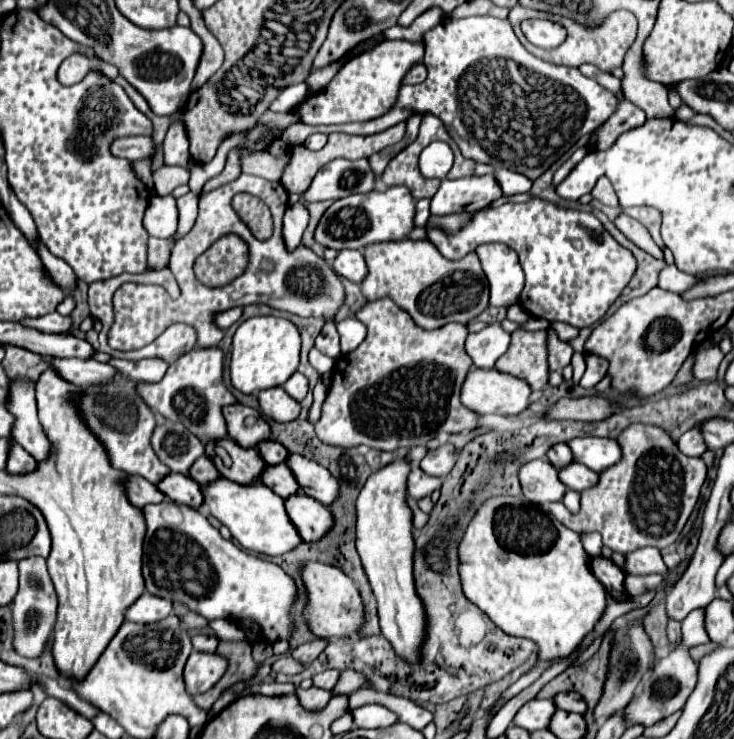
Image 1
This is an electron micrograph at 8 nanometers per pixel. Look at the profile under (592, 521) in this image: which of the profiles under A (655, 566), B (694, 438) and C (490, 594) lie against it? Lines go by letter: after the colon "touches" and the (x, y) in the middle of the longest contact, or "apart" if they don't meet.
A: touches (645, 546)
B: touches (683, 452)
C: touches (561, 522)

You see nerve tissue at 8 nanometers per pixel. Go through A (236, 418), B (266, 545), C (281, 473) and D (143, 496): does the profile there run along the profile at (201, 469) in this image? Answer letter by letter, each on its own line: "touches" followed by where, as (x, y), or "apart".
A: apart
B: touches (212, 482)
C: apart
D: apart

